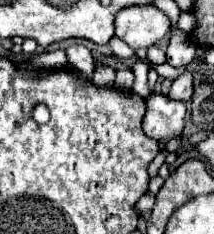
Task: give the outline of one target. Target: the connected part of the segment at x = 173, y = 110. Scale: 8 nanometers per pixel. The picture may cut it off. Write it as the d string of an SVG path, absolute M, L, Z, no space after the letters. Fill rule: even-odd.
M152 94L146 98L146 116L142 130L154 140L170 140L182 134L186 102L172 100L166 94Z

